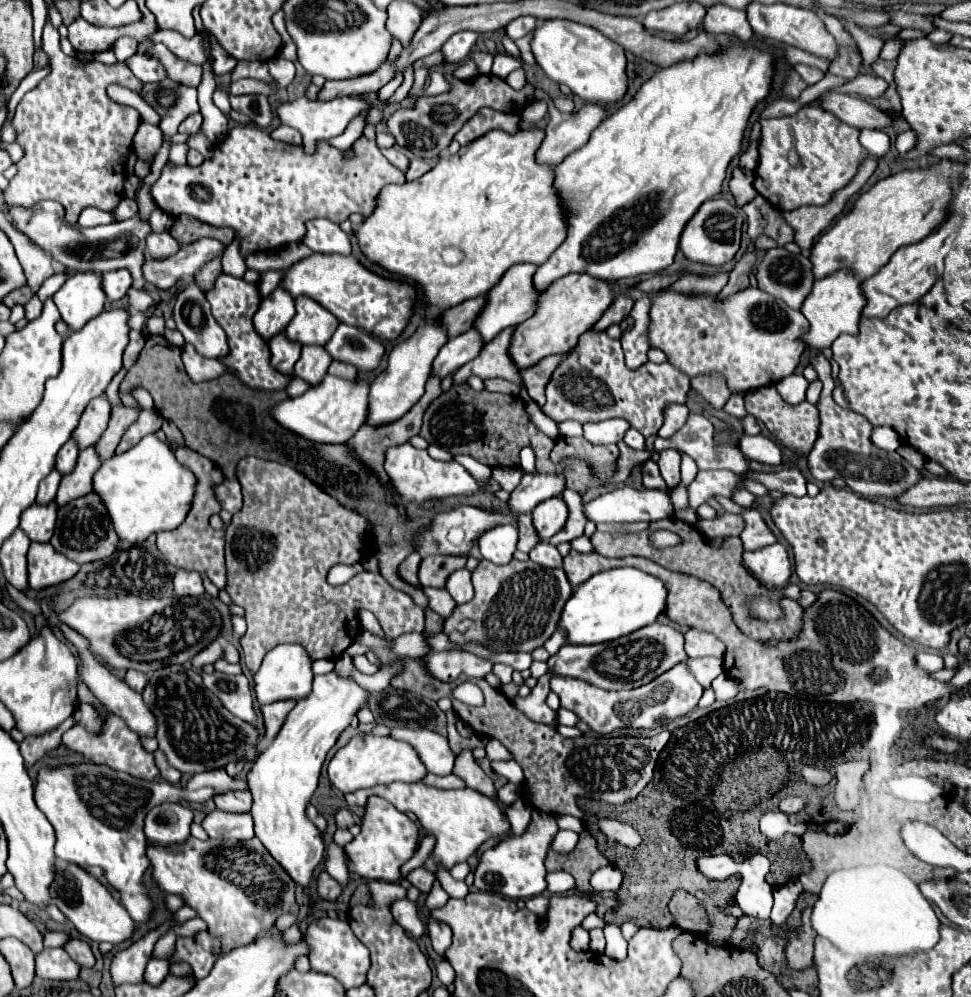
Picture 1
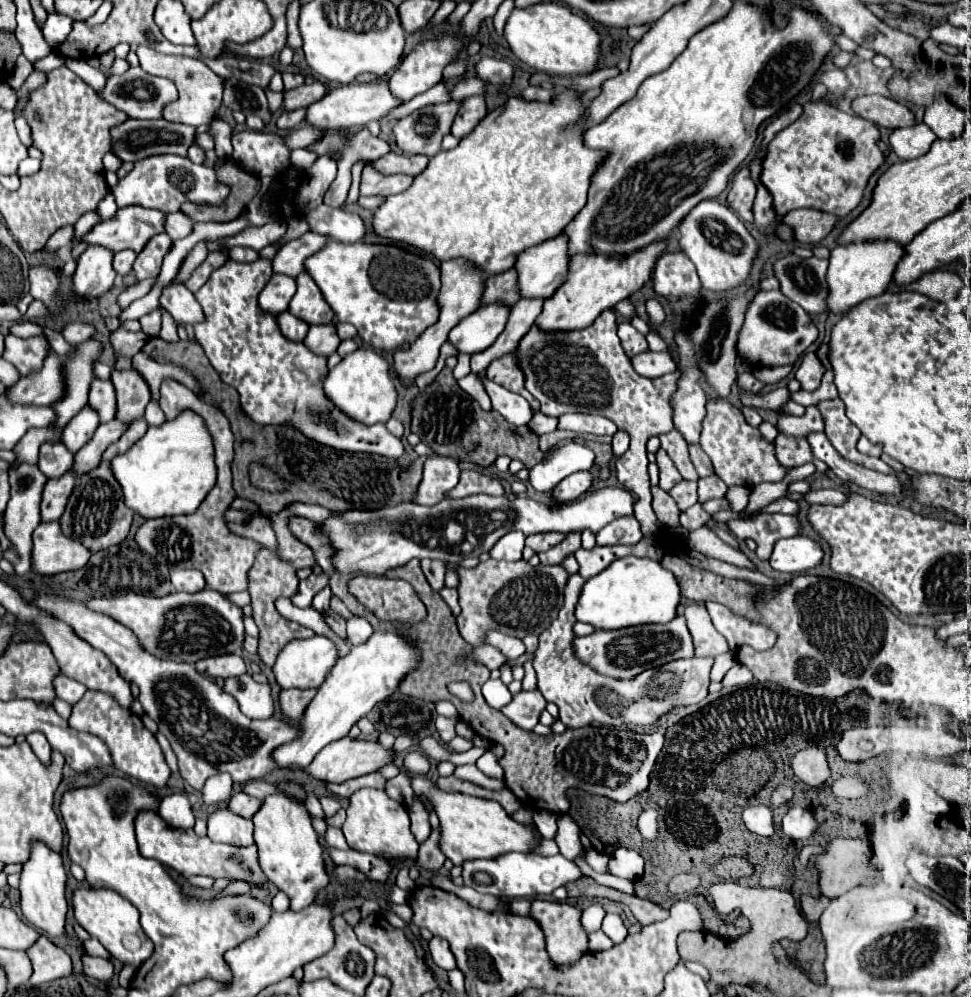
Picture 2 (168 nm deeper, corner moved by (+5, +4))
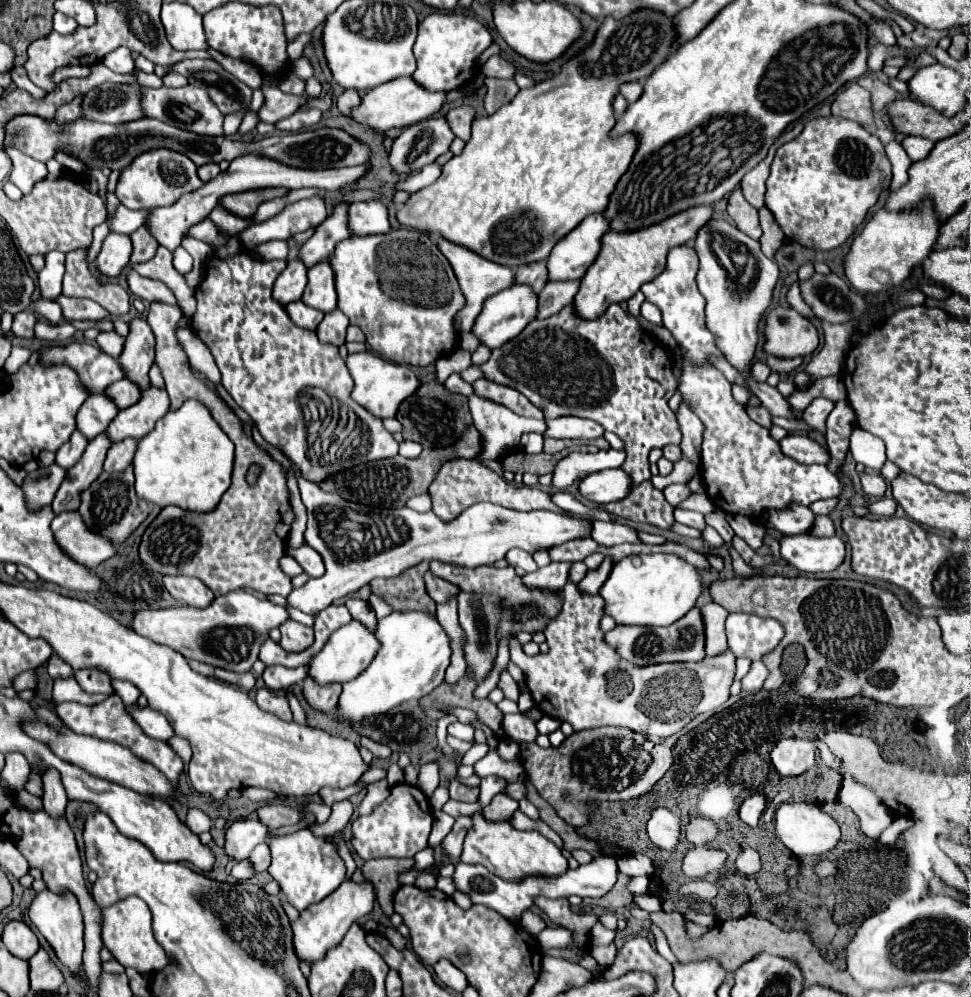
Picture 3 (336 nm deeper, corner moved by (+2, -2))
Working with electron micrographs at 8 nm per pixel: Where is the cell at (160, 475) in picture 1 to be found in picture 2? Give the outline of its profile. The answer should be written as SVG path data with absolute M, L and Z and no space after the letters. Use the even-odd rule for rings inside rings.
M182 410L174 420L166 420L160 426L148 426L146 434L124 454L116 456L112 462L112 472L122 486L126 506L144 518L158 516L176 516L176 514L192 514L198 510L202 500L208 496L210 488L216 484L216 464L214 464L214 442L212 436L198 416L192 410Z

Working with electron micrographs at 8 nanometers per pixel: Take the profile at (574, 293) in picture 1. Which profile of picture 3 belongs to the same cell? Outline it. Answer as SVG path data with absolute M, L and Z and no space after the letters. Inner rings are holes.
M699 206L697 210L685 210L685 214L675 214L673 218L667 218L649 230L639 230L637 234L605 234L601 238L597 260L589 266L581 280L579 292L573 298L573 314L583 320L597 320L611 304L633 298L645 282L657 278L665 270L669 250L693 240L697 230L711 218L711 214L711 206Z

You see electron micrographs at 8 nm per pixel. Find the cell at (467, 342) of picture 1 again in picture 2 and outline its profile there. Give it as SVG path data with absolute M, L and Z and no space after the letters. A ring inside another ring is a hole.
M502 302L484 304L470 316L462 318L460 324L450 332L448 340L460 352L468 352L468 354L482 352L496 342L498 334L506 326L508 314L510 314L510 306Z

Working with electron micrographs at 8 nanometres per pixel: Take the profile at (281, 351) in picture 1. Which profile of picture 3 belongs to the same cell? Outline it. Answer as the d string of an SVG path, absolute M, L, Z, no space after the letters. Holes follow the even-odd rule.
M301 300L299 302L291 302L289 306L285 306L285 310L287 310L291 322L295 326L299 326L299 328L305 328L305 330L315 330L317 324L323 320L319 310L313 310L313 308L301 304Z

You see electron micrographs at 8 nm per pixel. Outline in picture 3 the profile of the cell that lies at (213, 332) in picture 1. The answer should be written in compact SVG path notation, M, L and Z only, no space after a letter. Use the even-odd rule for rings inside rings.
M131 270L127 274L127 282L129 282L129 290L149 304L151 302L163 302L163 304L169 304L169 306L179 306L175 294L169 290L169 286L165 286L165 282L141 278L135 270Z

